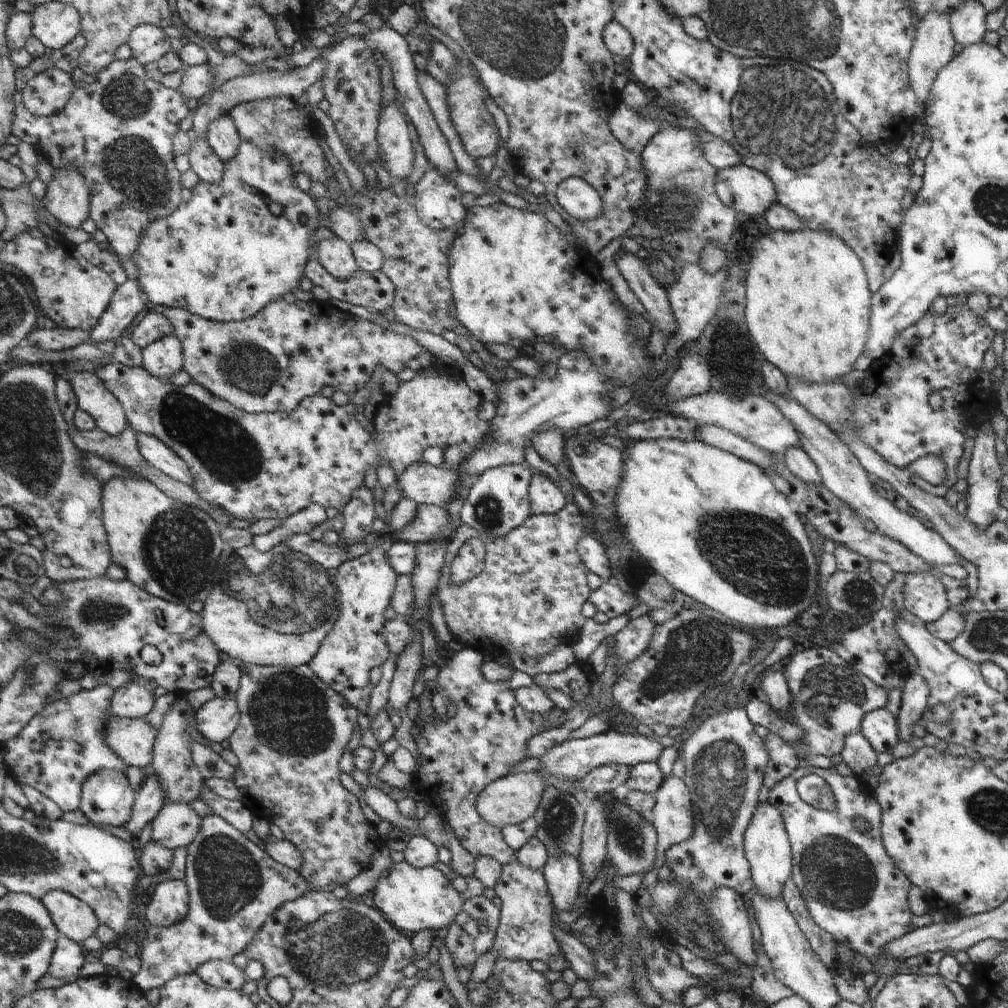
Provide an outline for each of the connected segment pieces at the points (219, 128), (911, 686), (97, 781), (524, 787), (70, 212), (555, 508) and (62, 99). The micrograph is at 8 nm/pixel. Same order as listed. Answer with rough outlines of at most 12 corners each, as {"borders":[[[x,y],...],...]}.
{"borders":[[[223,114],[209,126],[207,140],[227,164],[241,152],[235,118]],[[909,674],[897,714],[899,740],[911,740],[911,726],[927,708],[929,686]],[[123,772],[91,774],[83,814],[93,826],[125,828],[137,794]],[[541,772],[507,774],[479,794],[495,828],[519,826],[543,802]],[[55,170],[43,198],[63,226],[91,216],[91,190],[77,170]],[[535,472],[531,504],[535,516],[555,516],[569,506],[553,478]],[[45,68],[25,84],[25,106],[37,116],[67,110],[75,78]]]}

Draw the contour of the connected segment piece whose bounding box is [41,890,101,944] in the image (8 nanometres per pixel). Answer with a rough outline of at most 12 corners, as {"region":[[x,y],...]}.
{"region":[[65,890],[41,902],[59,930],[79,944],[101,920],[87,902]]}

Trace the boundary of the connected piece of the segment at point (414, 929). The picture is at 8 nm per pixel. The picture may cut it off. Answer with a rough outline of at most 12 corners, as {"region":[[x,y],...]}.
{"region":[[403,860],[373,890],[399,930],[451,928],[471,894]]}

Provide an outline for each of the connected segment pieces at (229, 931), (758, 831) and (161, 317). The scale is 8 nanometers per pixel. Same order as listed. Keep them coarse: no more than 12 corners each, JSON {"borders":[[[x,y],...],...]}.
{"borders":[[[215,814],[187,848],[187,918],[151,926],[143,992],[231,962],[315,892]],[[759,804],[743,834],[757,894],[779,900],[793,872],[781,814]],[[149,310],[131,332],[145,350],[171,334],[173,322],[161,310]]]}

